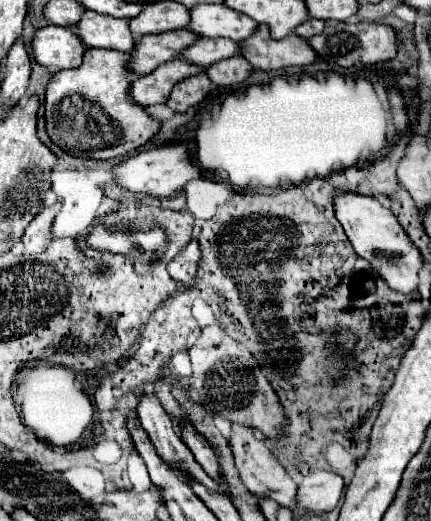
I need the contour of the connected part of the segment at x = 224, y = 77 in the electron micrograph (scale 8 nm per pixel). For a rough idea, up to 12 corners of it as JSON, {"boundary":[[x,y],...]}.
{"boundary":[[242,56],[212,64],[206,74],[218,86],[250,78],[254,68]]}

